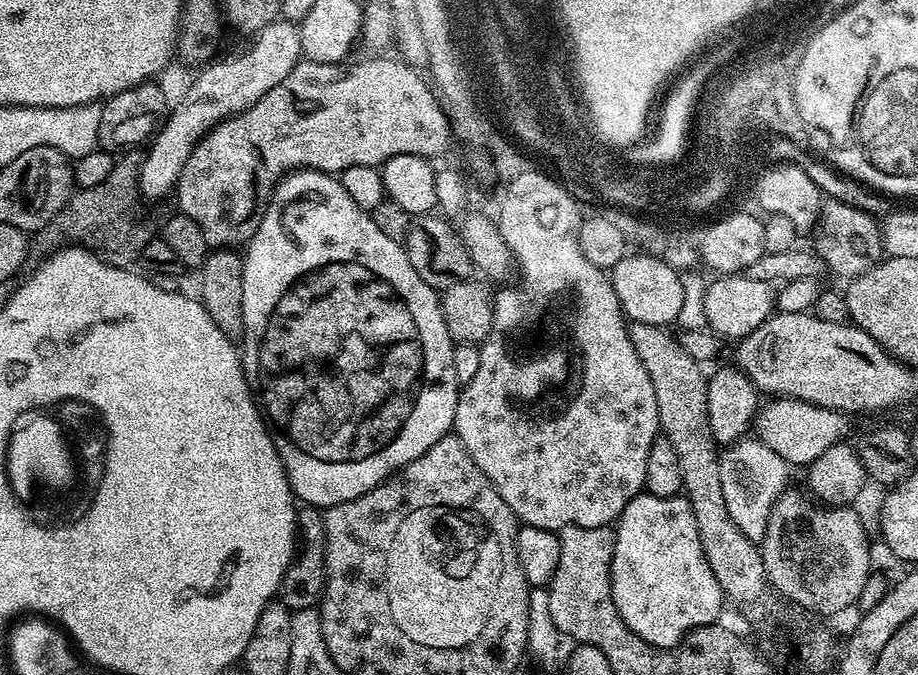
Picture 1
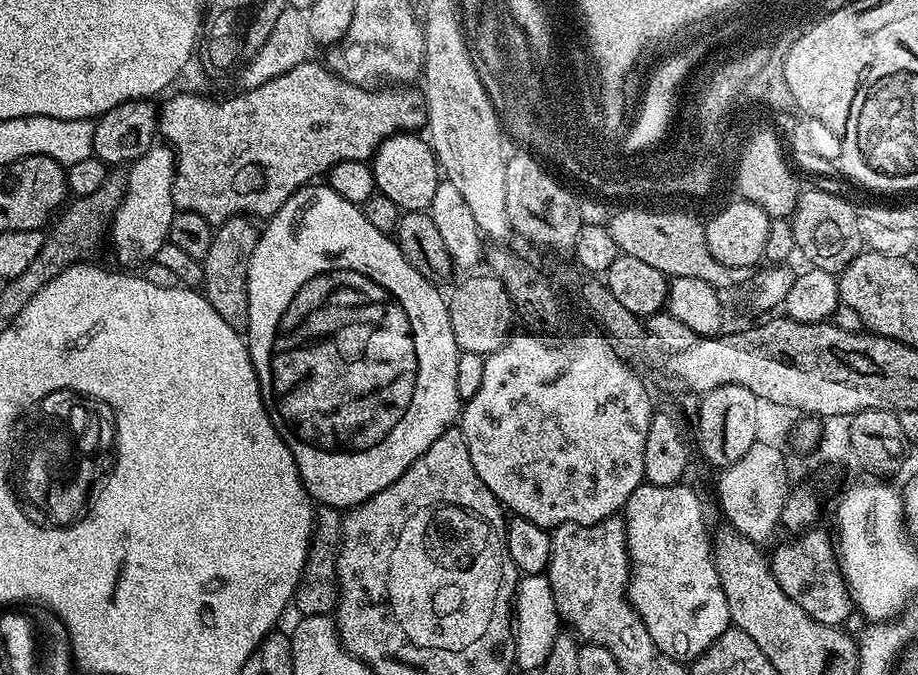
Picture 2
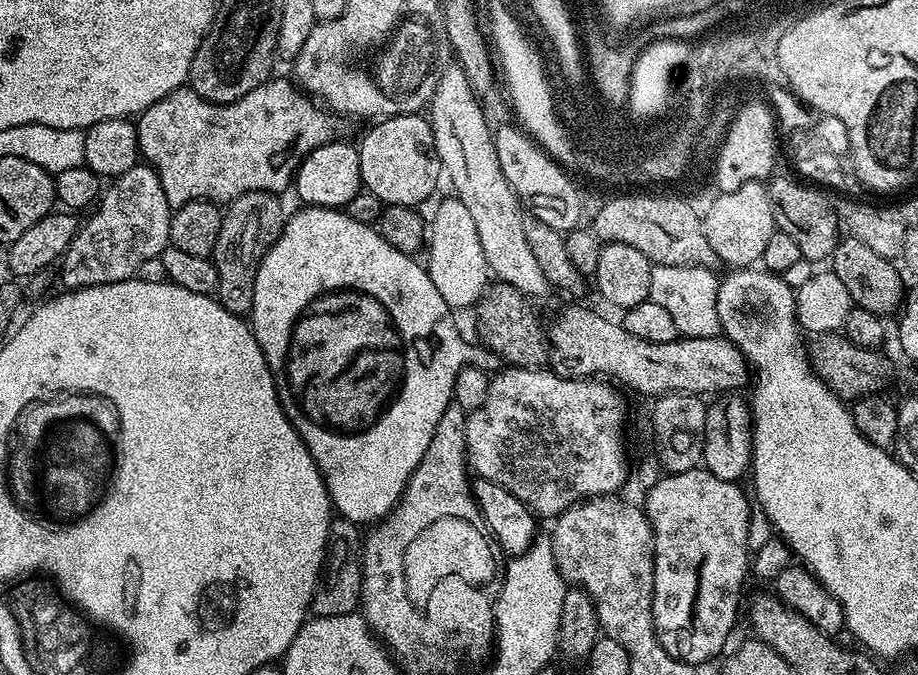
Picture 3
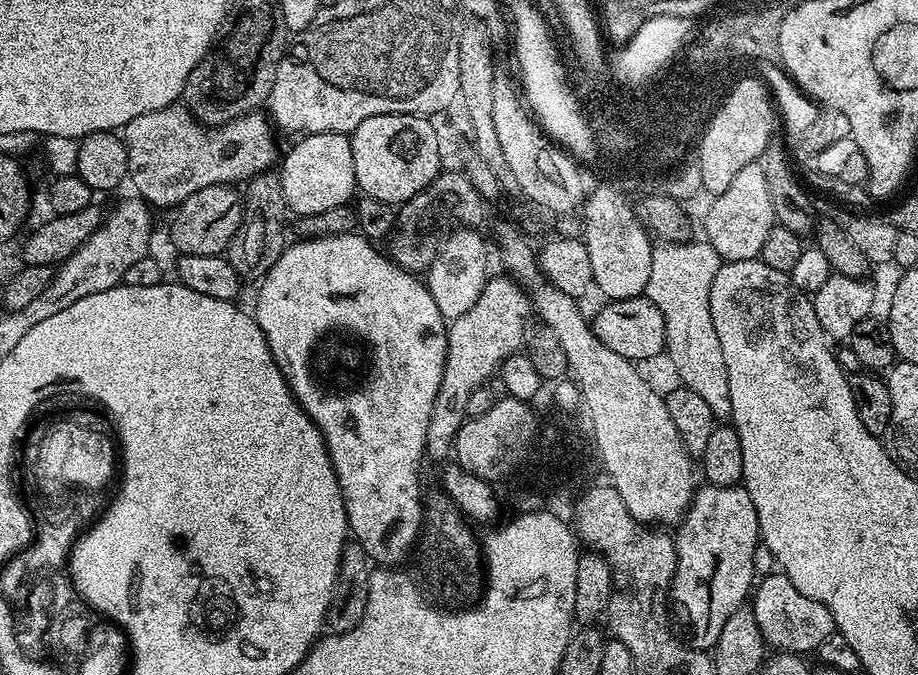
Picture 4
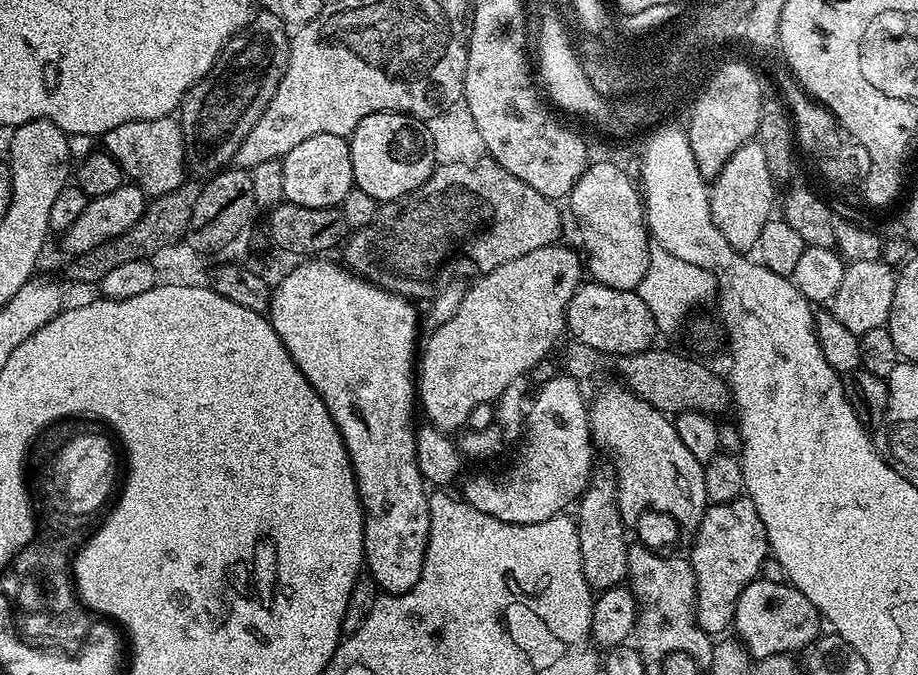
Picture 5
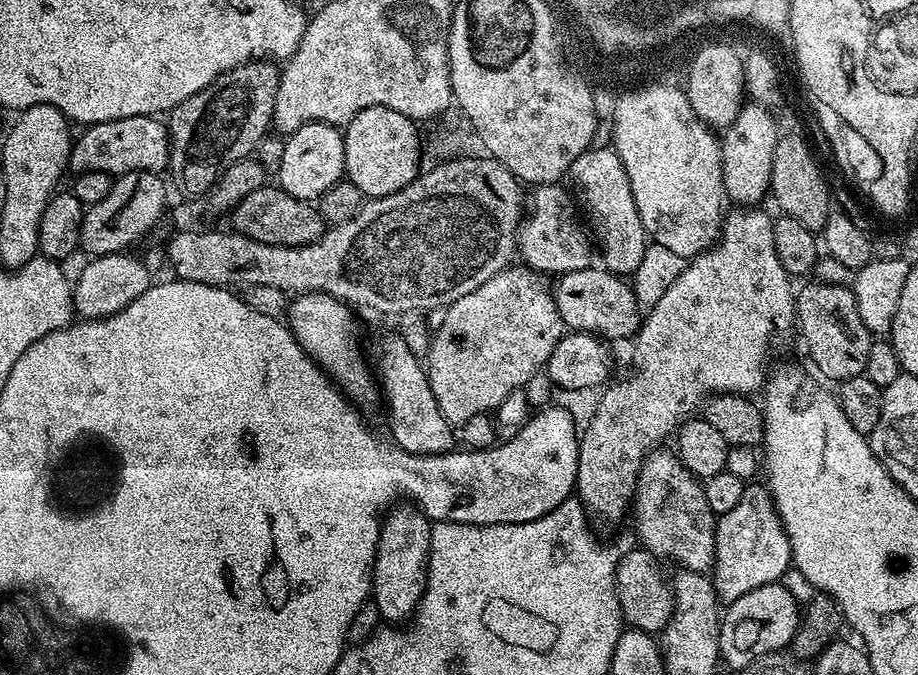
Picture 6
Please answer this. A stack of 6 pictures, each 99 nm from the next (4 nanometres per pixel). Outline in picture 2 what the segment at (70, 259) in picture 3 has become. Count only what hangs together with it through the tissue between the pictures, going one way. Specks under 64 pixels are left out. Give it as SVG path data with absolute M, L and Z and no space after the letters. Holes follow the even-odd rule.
M164 142L153 143L146 154L142 154L137 160L132 161L127 169L128 189L124 192L122 202L112 219L110 229L110 241L112 240L112 252L116 255L117 265L128 266L124 264L136 264L148 262L155 257L158 246L166 243L170 222L178 211L174 198L172 197L172 187L174 186L174 174L176 173L176 153Z

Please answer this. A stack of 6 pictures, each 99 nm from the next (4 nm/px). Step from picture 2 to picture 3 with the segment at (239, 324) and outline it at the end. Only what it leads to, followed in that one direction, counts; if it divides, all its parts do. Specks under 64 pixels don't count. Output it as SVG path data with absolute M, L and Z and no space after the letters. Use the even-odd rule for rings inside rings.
M251 192L242 194L223 209L222 230L218 230L218 242L214 242L212 265L218 270L216 292L220 305L230 314L241 318L252 311L254 282L258 266L271 246L282 234L286 211L280 205L281 197L275 192Z

